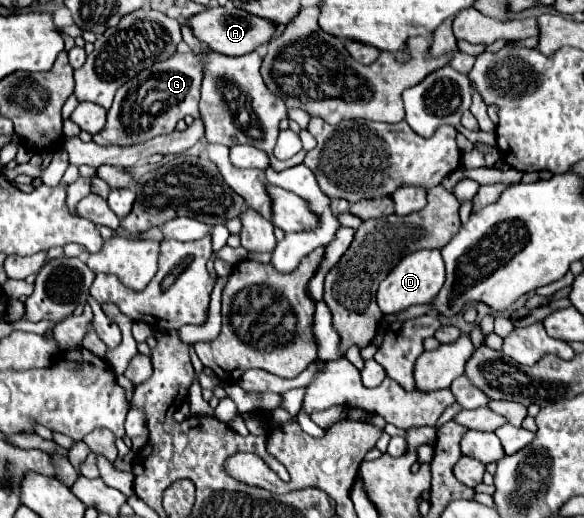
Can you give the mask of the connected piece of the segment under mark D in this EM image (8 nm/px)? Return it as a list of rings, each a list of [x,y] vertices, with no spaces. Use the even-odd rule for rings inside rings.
[[[417,250],[409,256],[405,256],[389,272],[389,276],[379,284],[377,304],[383,314],[397,314],[397,312],[407,310],[409,306],[431,302],[439,294],[443,284],[445,284],[445,262],[443,262],[439,250]]]

